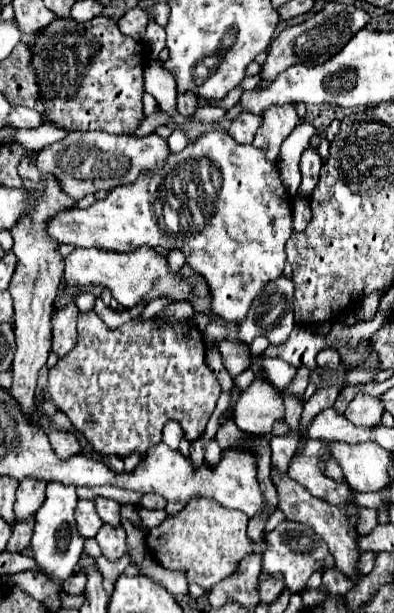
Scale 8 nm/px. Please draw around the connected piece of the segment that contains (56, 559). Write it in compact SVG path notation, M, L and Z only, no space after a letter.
M48 483L46 489L46 501L44 505L36 511L36 525L34 525L34 535L32 535L32 551L36 563L42 567L44 575L58 587L64 585L64 581L74 573L74 567L82 555L84 541L78 535L76 521L74 521L74 509L76 509L78 497L74 487L66 487L62 483Z

